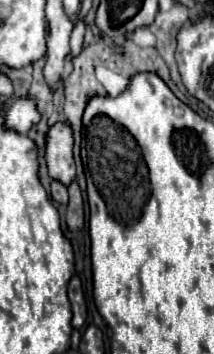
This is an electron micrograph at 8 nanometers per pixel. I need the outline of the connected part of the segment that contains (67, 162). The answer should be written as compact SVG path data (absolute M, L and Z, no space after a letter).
M54 123L46 133L46 167L50 177L64 185L76 177L72 147L72 129L66 123Z

